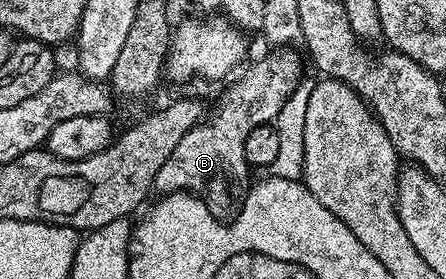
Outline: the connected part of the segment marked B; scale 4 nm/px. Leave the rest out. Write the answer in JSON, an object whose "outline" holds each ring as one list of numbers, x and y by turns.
{"outline":[[274,49,271,55,263,57,259,63,254,63,250,68,247,66,241,72,242,76,227,89,218,103,214,112,207,114,203,122,196,124,184,137,180,137,180,145,172,149,172,157,160,165,160,173,156,173,153,190,158,193,172,191,184,191,204,200,208,209,223,221,234,219,242,208,242,202,246,200,246,193,252,186,252,168,244,157,244,141,252,129,264,127,275,122,274,118,286,107,286,102,294,95,298,82,302,79,303,56,294,49]]}

